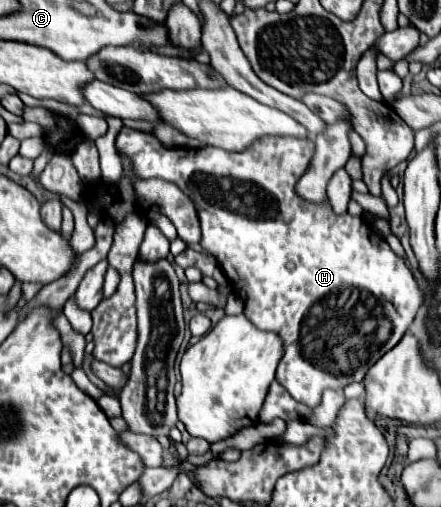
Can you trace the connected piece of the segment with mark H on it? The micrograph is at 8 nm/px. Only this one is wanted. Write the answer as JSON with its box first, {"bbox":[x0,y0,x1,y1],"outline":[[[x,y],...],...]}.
{"bbox":[115,126,425,408],"outline":[[[123,126],[117,140],[115,140],[117,152],[125,158],[129,158],[131,162],[131,170],[133,176],[139,180],[149,180],[149,178],[161,178],[167,182],[173,182],[181,188],[181,192],[185,192],[191,202],[195,204],[199,222],[201,222],[201,244],[209,250],[209,254],[213,254],[217,258],[217,262],[221,264],[225,276],[231,282],[231,288],[235,290],[235,294],[243,300],[245,304],[245,316],[259,328],[259,330],[269,330],[281,336],[283,344],[285,344],[285,354],[277,366],[277,382],[281,386],[285,386],[285,390],[291,394],[291,398],[295,398],[297,402],[313,408],[321,402],[321,392],[325,388],[345,388],[351,382],[363,382],[367,370],[383,356],[387,354],[391,348],[397,346],[397,342],[403,338],[403,334],[407,332],[407,328],[411,326],[413,318],[417,316],[417,310],[421,308],[421,304],[425,302],[425,292],[419,288],[417,280],[413,278],[411,270],[405,266],[405,262],[395,256],[395,252],[389,248],[389,244],[371,230],[371,226],[359,218],[359,216],[349,216],[347,212],[343,216],[335,216],[331,212],[331,206],[315,206],[311,202],[305,202],[303,198],[299,198],[295,194],[295,182],[303,176],[303,172],[309,166],[309,160],[313,156],[313,142],[311,140],[299,140],[299,138],[261,138],[261,142],[255,142],[253,146],[249,146],[245,152],[229,152],[223,148],[215,148],[215,146],[205,146],[205,148],[165,148],[163,144],[157,142],[155,136],[151,136],[149,132],[139,132],[133,128]]]}

